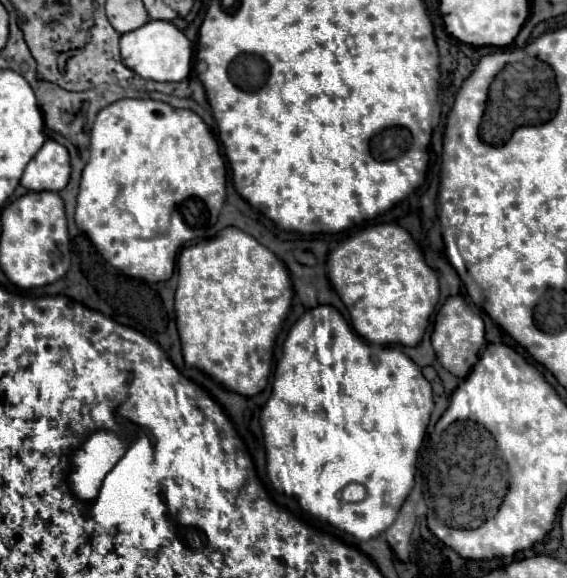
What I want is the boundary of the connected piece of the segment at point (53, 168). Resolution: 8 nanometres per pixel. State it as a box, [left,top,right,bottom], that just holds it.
[20,139,70,191]

